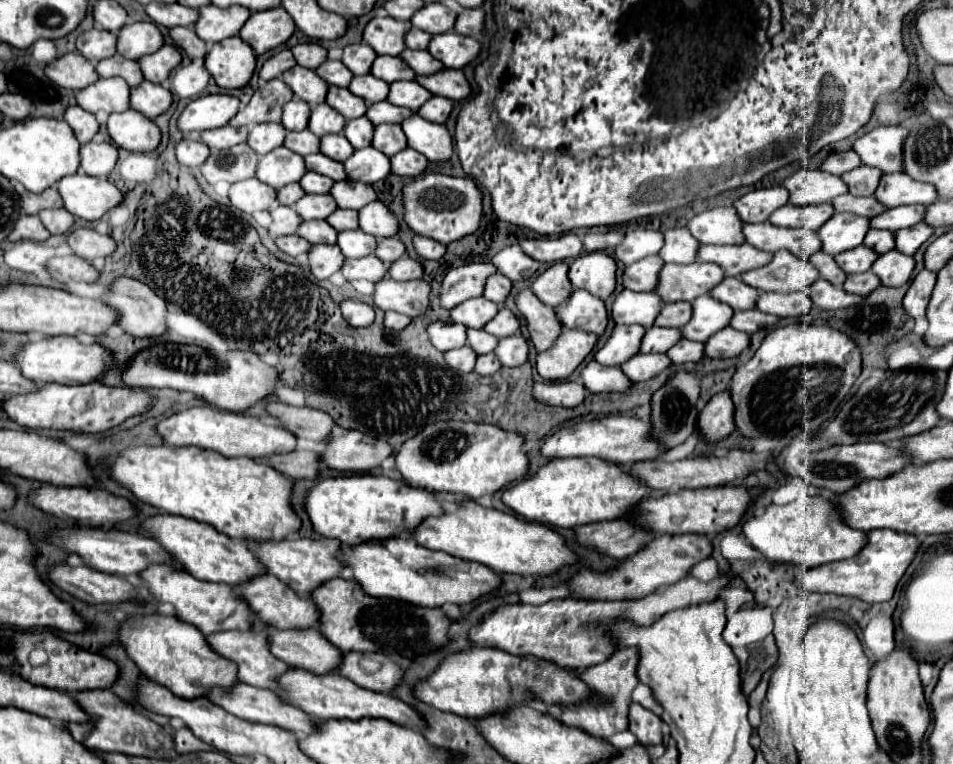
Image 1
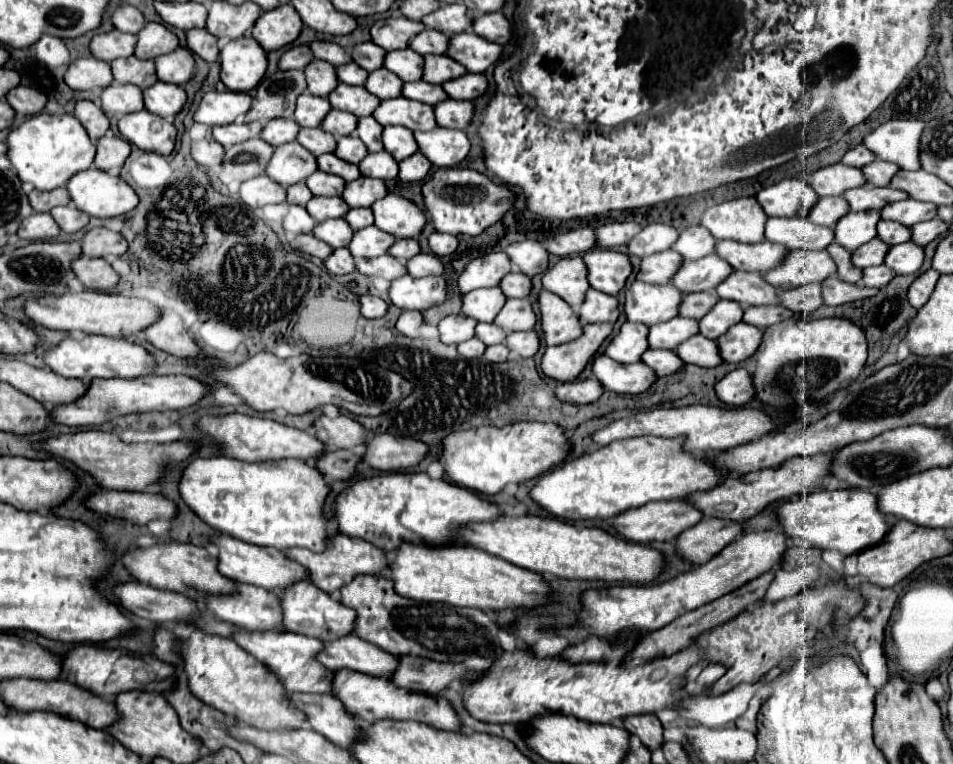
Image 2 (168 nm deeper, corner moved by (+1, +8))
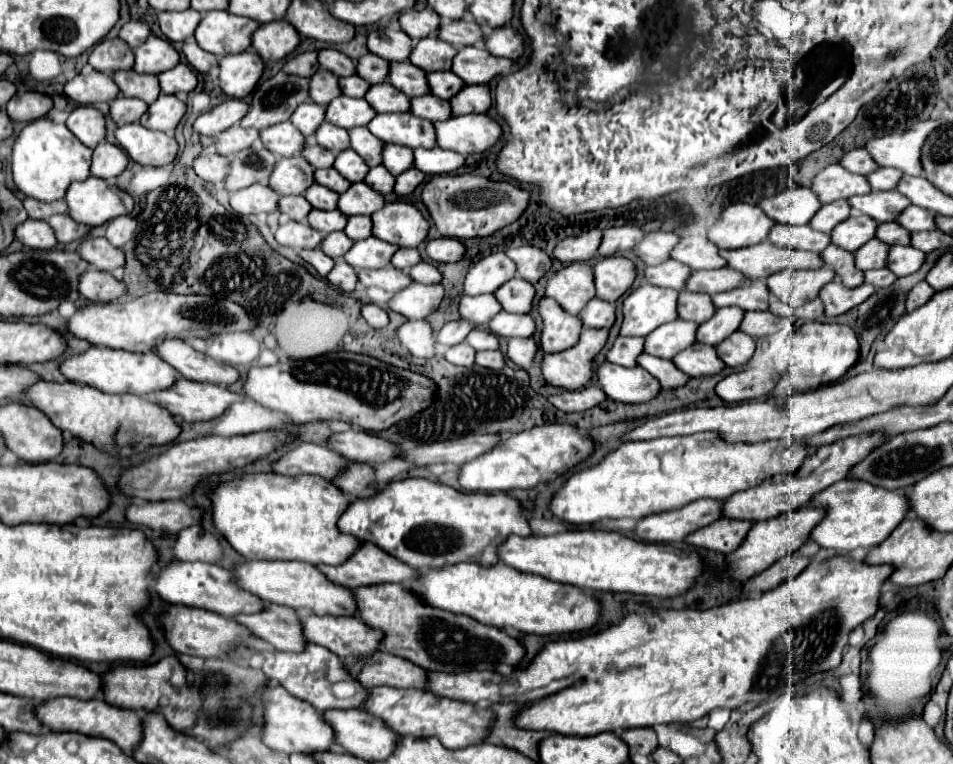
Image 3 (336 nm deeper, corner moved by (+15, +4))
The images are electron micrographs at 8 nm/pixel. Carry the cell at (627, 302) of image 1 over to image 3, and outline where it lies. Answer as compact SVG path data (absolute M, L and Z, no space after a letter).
M644 284L630 292L624 300L622 336L648 336L662 324L678 318L676 312L678 292L672 288L656 288Z

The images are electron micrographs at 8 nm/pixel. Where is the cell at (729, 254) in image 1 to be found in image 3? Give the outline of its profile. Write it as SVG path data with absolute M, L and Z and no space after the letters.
M760 242L756 246L738 250L720 250L720 256L730 268L746 274L748 278L768 278L780 270L816 270L824 266L824 260L816 252L788 250Z

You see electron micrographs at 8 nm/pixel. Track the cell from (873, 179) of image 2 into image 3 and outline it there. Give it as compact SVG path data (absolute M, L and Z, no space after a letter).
M880 168L872 174L868 174L866 178L868 178L872 190L894 190L896 182L900 182L902 174L896 168Z

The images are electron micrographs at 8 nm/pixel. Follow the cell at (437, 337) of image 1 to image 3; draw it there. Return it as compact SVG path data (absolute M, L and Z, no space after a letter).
M456 320L456 322L448 322L438 334L436 334L436 340L438 344L442 346L456 346L460 342L466 340L466 336L470 334L472 330L472 324L466 322L466 320Z

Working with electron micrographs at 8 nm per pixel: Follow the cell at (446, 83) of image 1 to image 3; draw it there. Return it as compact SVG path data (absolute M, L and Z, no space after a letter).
M482 84L474 86L464 86L460 94L456 94L452 100L452 112L456 114L484 114L488 112L492 98L490 98L490 88Z

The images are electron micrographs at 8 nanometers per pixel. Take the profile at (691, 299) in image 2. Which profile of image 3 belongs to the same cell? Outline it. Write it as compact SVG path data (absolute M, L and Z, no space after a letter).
M690 290L680 292L678 296L678 316L682 320L690 320L696 324L706 322L716 312L716 306L712 304L712 298L708 294L696 294Z

